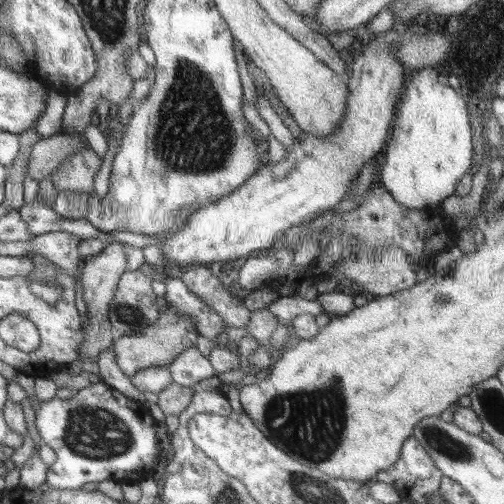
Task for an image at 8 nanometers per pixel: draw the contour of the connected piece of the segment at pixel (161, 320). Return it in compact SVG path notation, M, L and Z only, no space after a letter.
M167 304L163 310L159 310L159 318L149 328L145 328L141 334L117 338L117 342L113 342L111 348L115 352L115 364L129 378L133 374L139 374L145 368L173 364L173 360L181 352L185 352L191 346L197 346L197 338L199 338L199 332L193 318L187 312L181 314L177 308Z

